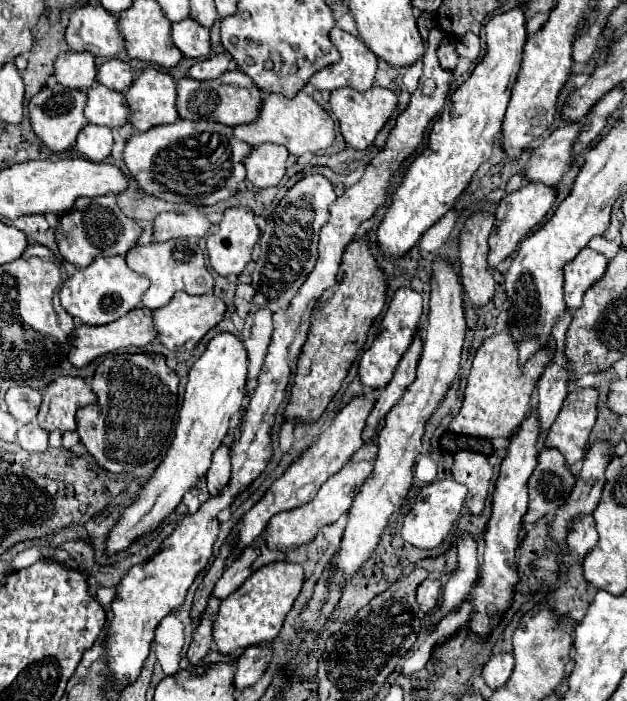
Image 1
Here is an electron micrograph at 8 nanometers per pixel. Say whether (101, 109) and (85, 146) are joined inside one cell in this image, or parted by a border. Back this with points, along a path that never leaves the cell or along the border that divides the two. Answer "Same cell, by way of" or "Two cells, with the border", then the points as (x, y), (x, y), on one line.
Two cells, with the border (87, 124), (107, 126), (108, 128), (111, 128), (115, 131)

